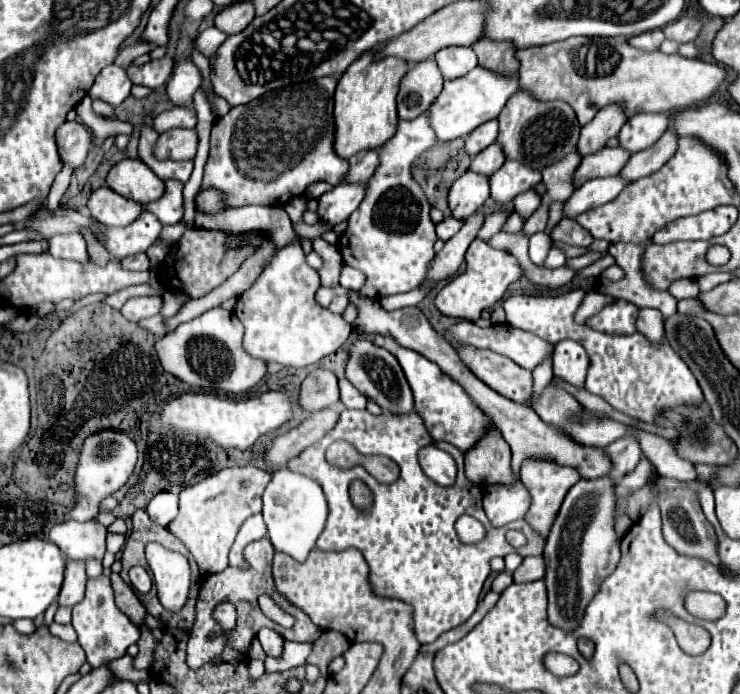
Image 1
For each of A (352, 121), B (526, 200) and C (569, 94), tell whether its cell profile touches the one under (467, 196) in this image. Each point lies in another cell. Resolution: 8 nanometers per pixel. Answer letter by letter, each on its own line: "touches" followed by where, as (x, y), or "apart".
A: apart
B: apart
C: apart

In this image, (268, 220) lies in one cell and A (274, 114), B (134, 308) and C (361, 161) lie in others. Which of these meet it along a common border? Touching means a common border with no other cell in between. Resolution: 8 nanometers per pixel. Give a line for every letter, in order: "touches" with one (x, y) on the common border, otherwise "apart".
A: touches (256, 204)
B: apart
C: apart

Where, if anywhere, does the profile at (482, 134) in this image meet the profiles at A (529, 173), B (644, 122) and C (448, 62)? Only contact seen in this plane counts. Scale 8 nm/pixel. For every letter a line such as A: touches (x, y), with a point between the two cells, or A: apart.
A: apart
B: apart
C: apart

